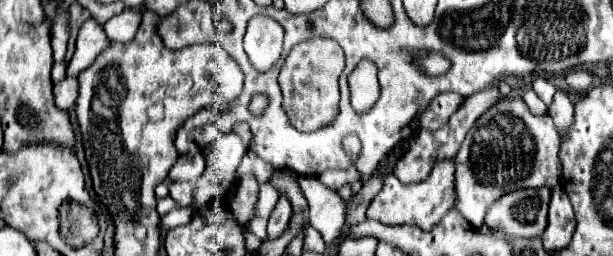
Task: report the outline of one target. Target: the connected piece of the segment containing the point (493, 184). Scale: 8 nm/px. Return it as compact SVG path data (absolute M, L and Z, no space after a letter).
M522 97L498 101L474 123L454 159L454 209L460 211L474 227L480 227L486 209L504 193L518 191L522 187L554 187L560 183L558 151L560 137L556 139L556 129L548 113L540 117L532 115Z

